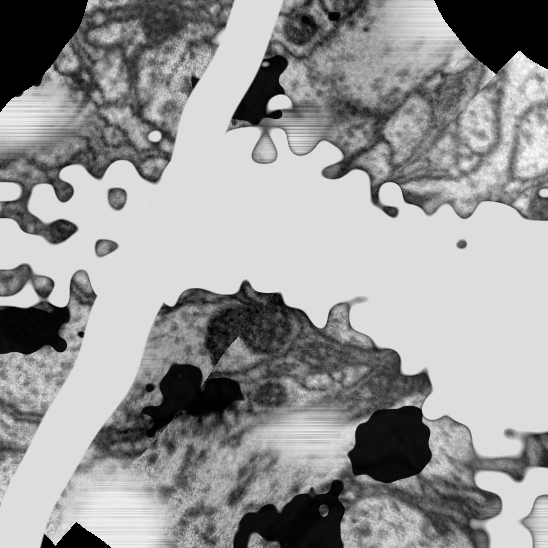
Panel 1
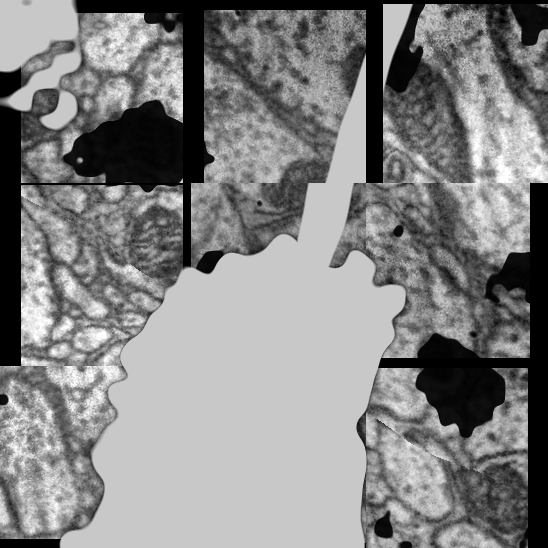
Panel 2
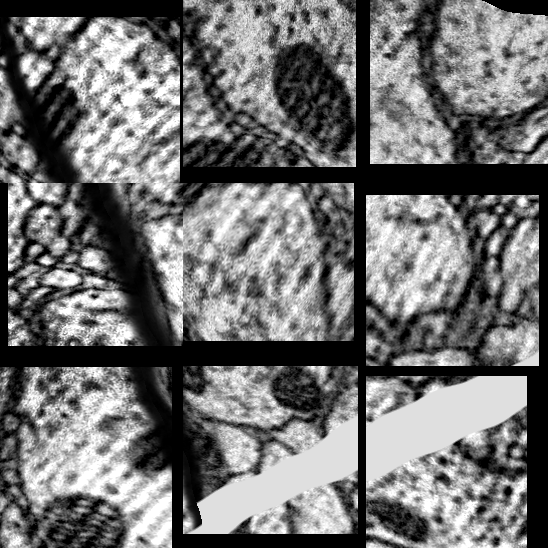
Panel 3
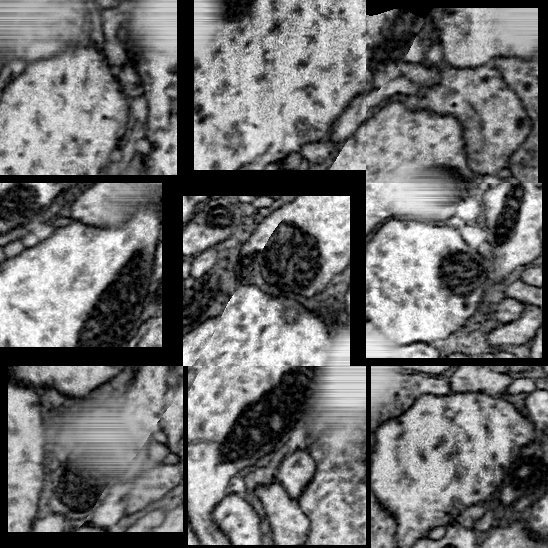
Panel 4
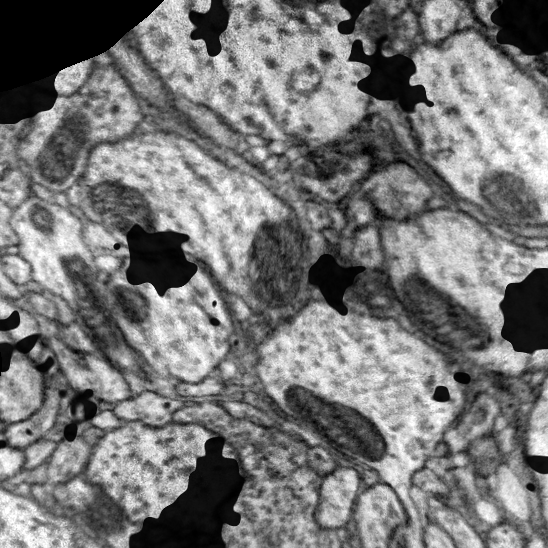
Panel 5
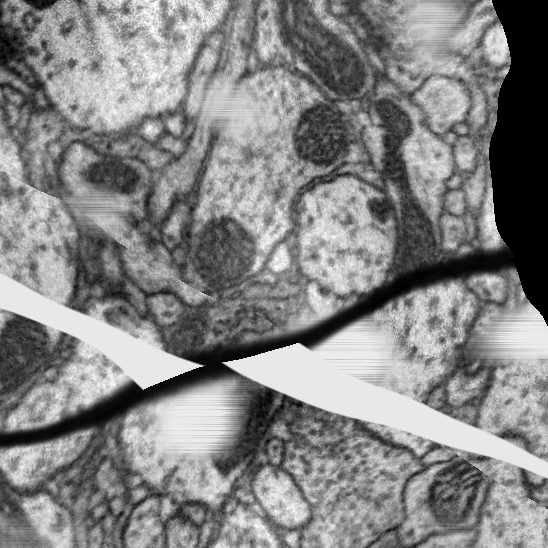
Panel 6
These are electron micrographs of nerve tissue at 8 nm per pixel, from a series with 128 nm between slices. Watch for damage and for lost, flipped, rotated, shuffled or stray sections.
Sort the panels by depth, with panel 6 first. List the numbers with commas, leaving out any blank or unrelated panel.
6, 5, 4, 1, 2, 3

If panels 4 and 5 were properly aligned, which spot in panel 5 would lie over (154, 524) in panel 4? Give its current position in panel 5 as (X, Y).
(447, 526)

